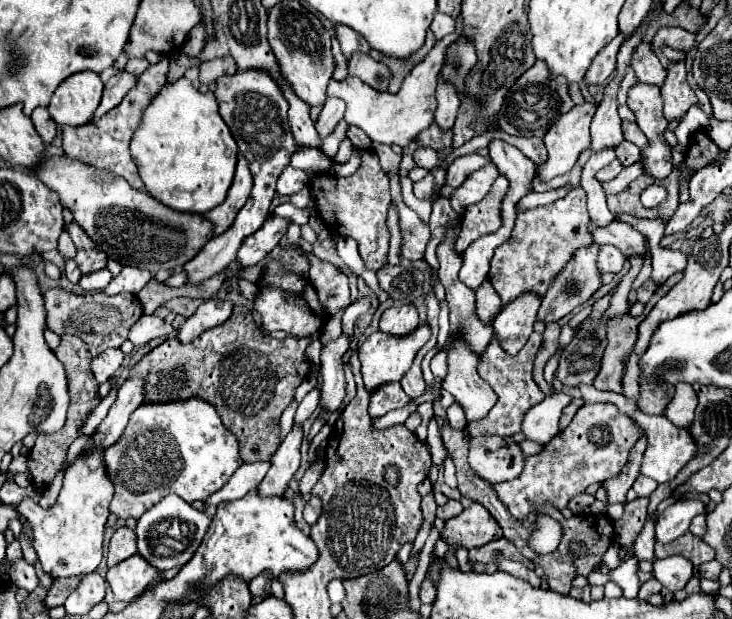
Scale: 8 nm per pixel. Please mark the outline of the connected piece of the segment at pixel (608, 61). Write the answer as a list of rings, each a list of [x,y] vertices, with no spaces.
[[[621,34],[615,36],[615,38],[611,40],[611,44],[605,46],[605,48],[595,56],[591,68],[589,68],[587,74],[585,74],[585,82],[603,84],[603,82],[611,76],[611,72],[615,70],[617,54],[619,54],[619,48],[621,48],[623,40],[625,40],[625,36],[621,36]]]

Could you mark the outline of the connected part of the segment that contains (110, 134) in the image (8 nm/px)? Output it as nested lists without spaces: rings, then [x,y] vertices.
[[[159,54],[159,62],[149,66],[139,76],[139,82],[133,88],[133,92],[129,92],[129,96],[125,96],[123,102],[117,108],[113,108],[101,120],[95,120],[95,122],[77,126],[77,128],[65,126],[63,128],[63,150],[65,150],[65,154],[73,156],[73,158],[77,158],[85,164],[91,164],[95,168],[103,168],[103,170],[109,170],[117,176],[123,176],[133,188],[143,188],[137,166],[133,164],[133,156],[129,152],[129,144],[131,144],[133,132],[141,126],[141,116],[143,116],[145,108],[151,104],[153,96],[163,88],[165,78],[167,78],[167,70],[169,70],[169,60],[167,60],[165,54]]]

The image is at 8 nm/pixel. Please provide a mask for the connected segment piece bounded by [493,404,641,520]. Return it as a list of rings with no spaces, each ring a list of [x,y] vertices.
[[[585,404],[577,410],[565,430],[561,430],[551,442],[543,444],[541,452],[525,458],[521,476],[495,484],[493,488],[507,504],[509,512],[521,520],[525,520],[535,512],[537,506],[543,504],[551,504],[563,510],[573,496],[583,494],[591,484],[617,476],[639,436],[641,428],[637,428],[637,424],[619,412],[613,404]]]

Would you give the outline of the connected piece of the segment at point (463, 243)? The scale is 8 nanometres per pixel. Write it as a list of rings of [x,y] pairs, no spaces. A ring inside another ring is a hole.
[[[499,176],[495,180],[495,184],[491,186],[491,192],[477,204],[467,206],[465,210],[465,220],[463,220],[463,228],[461,228],[461,238],[455,244],[455,250],[461,254],[465,252],[465,248],[469,244],[473,244],[477,238],[495,232],[501,228],[501,204],[505,198],[505,192],[509,182]]]

